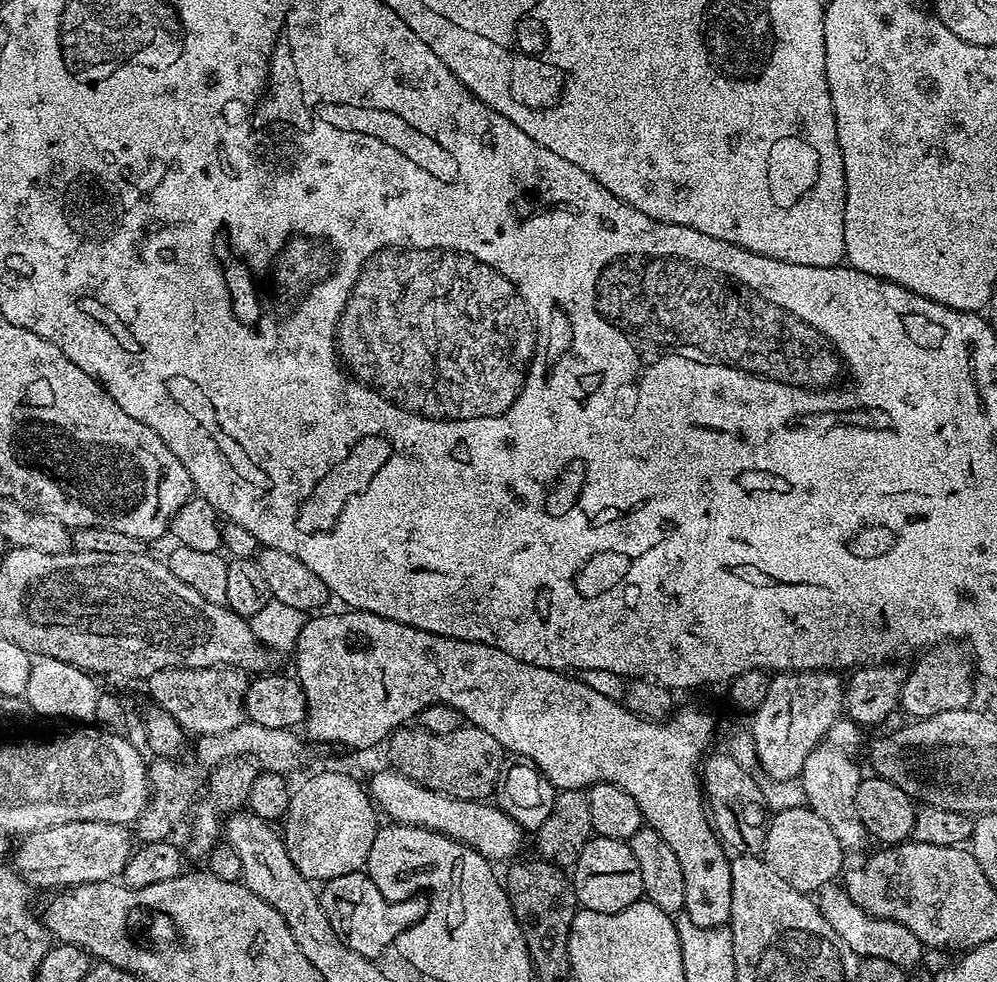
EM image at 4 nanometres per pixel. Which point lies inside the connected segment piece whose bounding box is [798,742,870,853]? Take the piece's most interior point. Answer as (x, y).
(829, 779)

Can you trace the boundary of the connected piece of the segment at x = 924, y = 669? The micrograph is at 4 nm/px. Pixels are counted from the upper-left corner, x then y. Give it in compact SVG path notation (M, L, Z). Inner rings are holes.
M937 646L931 650L925 651L919 657L920 660L905 675L902 694L900 695L901 713L905 712L908 718L925 720L934 714L942 714L946 710L962 710L969 707L972 701L972 676L974 677L974 668L970 663L969 657L963 651L959 652L956 646Z

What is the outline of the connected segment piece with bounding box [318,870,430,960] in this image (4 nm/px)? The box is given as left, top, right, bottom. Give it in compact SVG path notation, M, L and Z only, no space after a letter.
M364 870L323 881L318 895L326 918L330 918L330 926L334 926L334 934L338 934L350 950L371 960L380 958L387 948L389 951L395 945L398 934L418 923L428 913L430 903L429 897L424 894L402 902L387 900Z

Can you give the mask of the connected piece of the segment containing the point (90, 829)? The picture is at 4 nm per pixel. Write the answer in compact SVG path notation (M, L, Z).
M66 822L27 833L21 840L24 841L14 848L14 867L37 889L60 890L65 886L116 880L134 851L133 833L123 824L110 822Z

